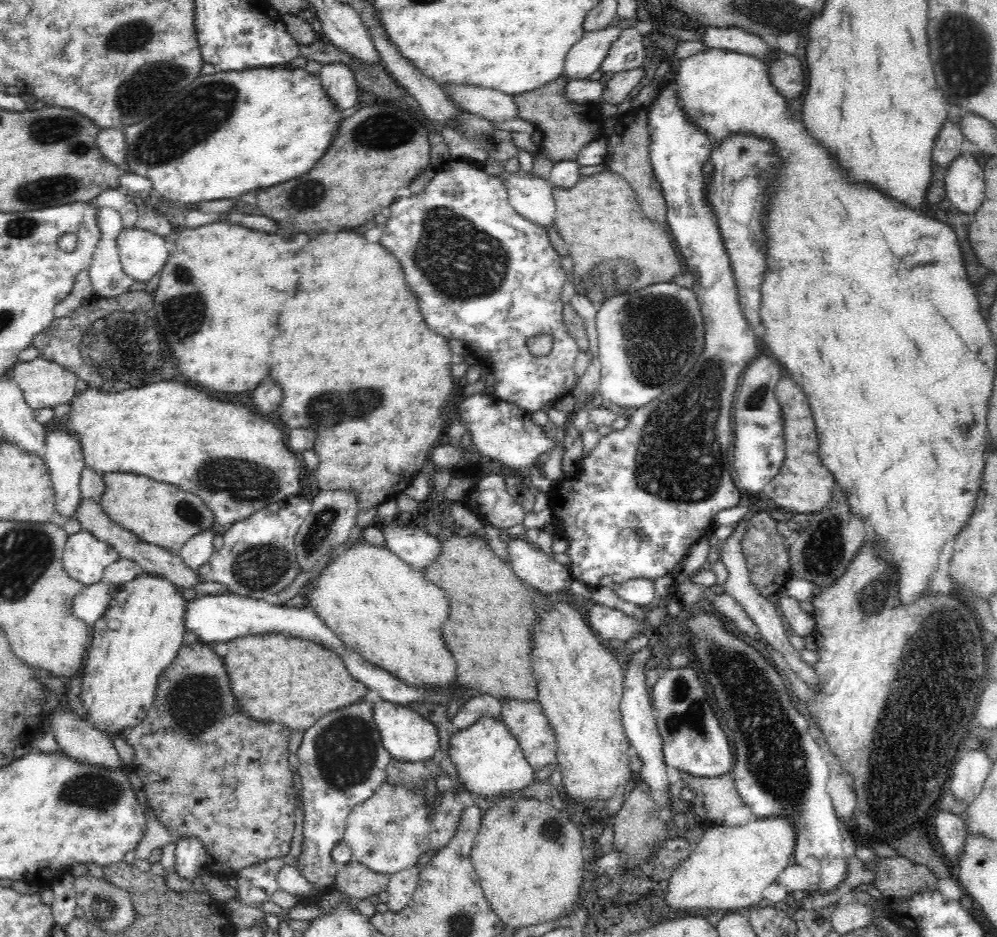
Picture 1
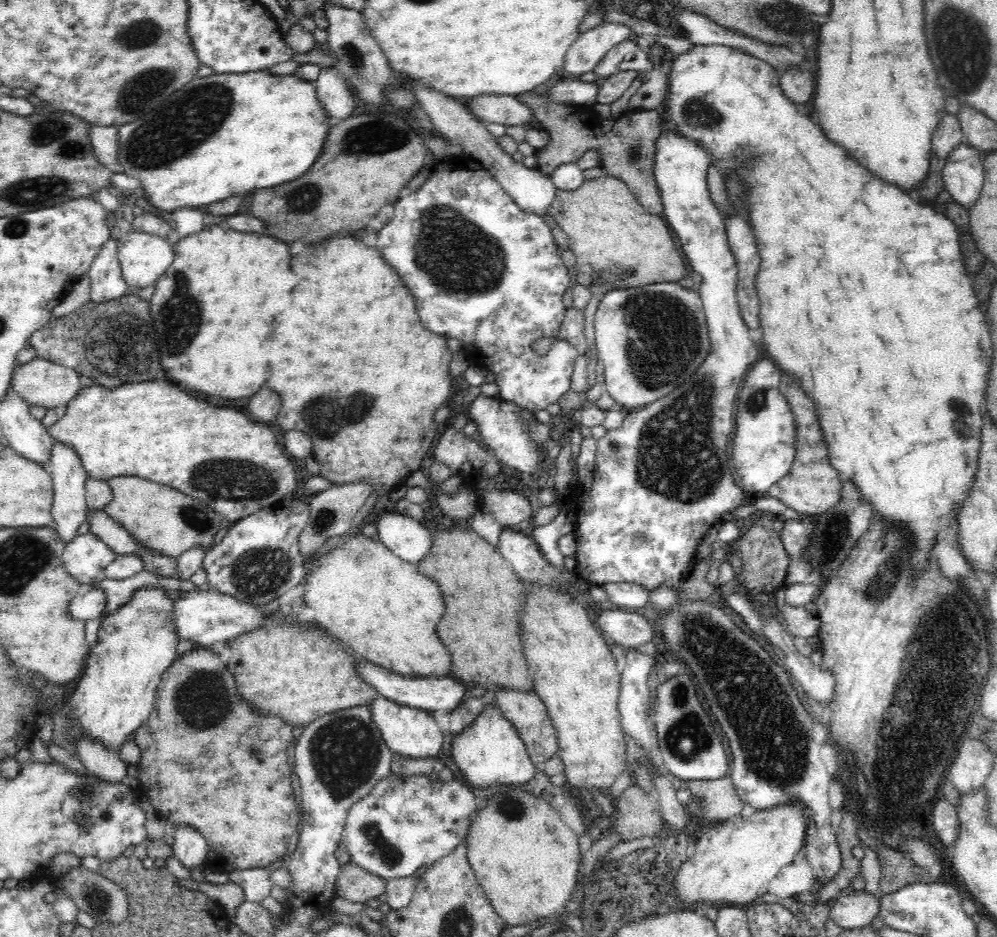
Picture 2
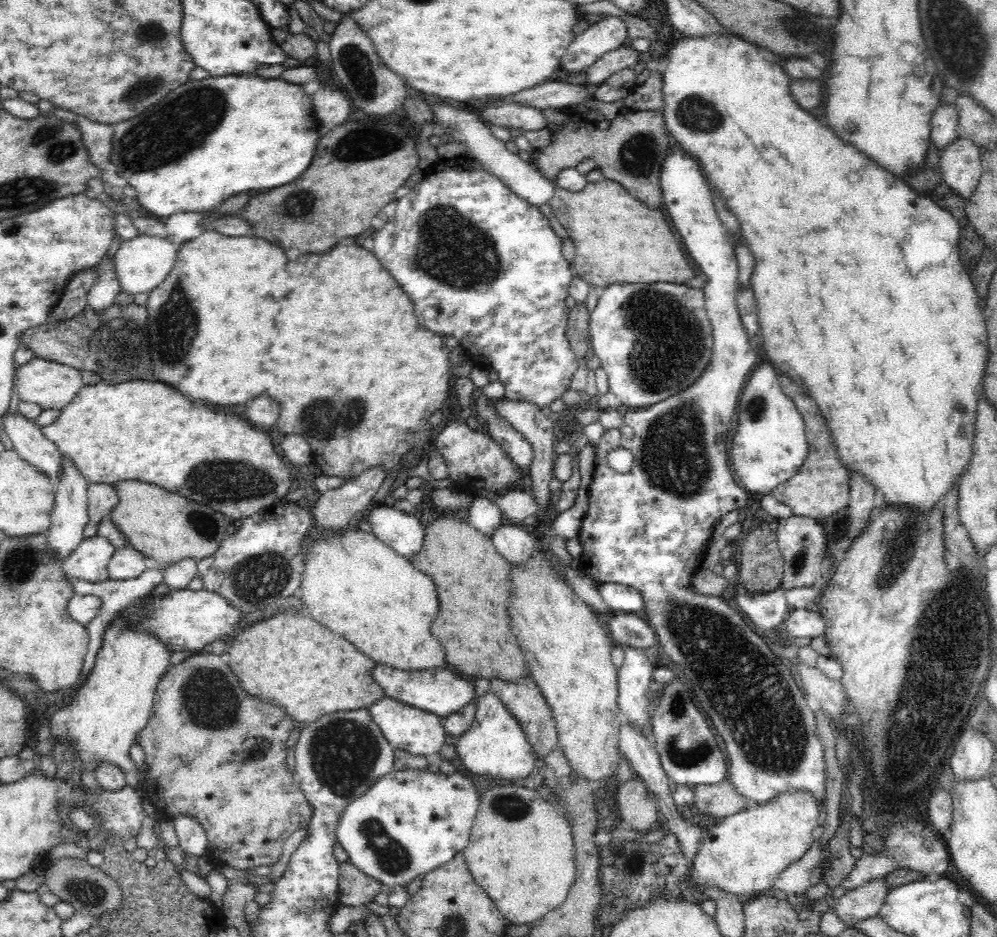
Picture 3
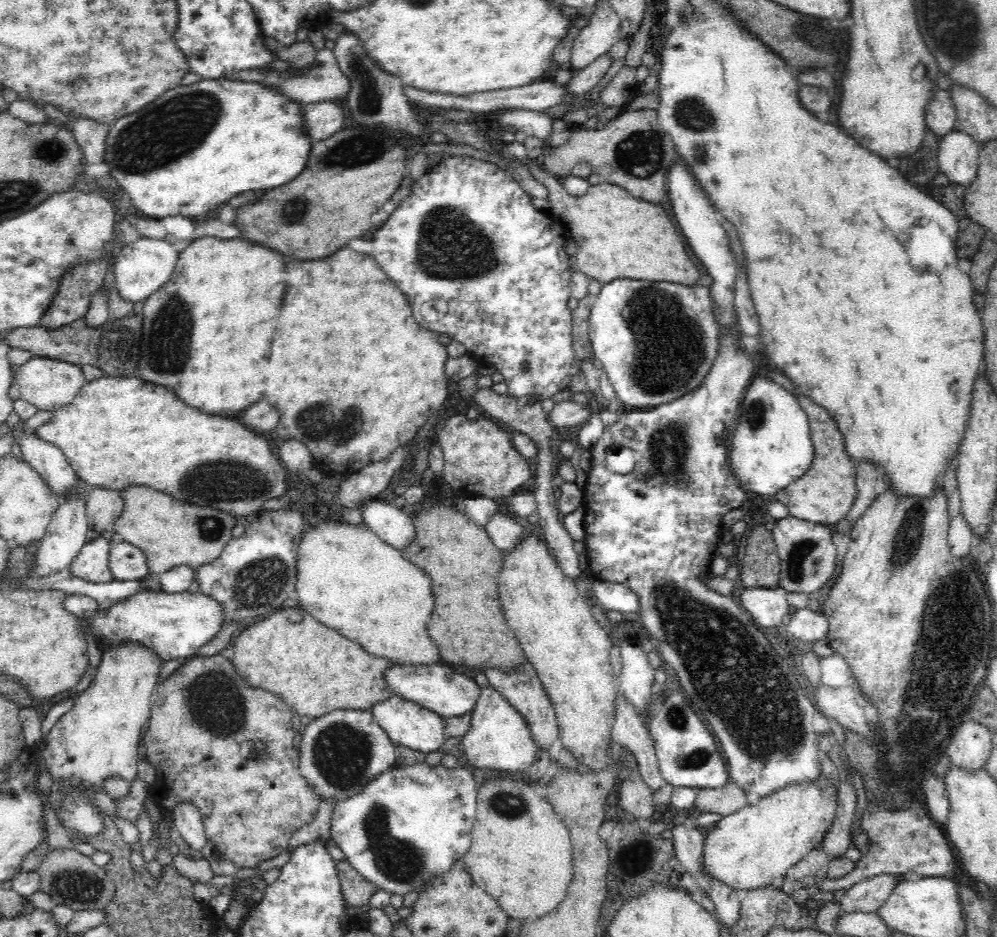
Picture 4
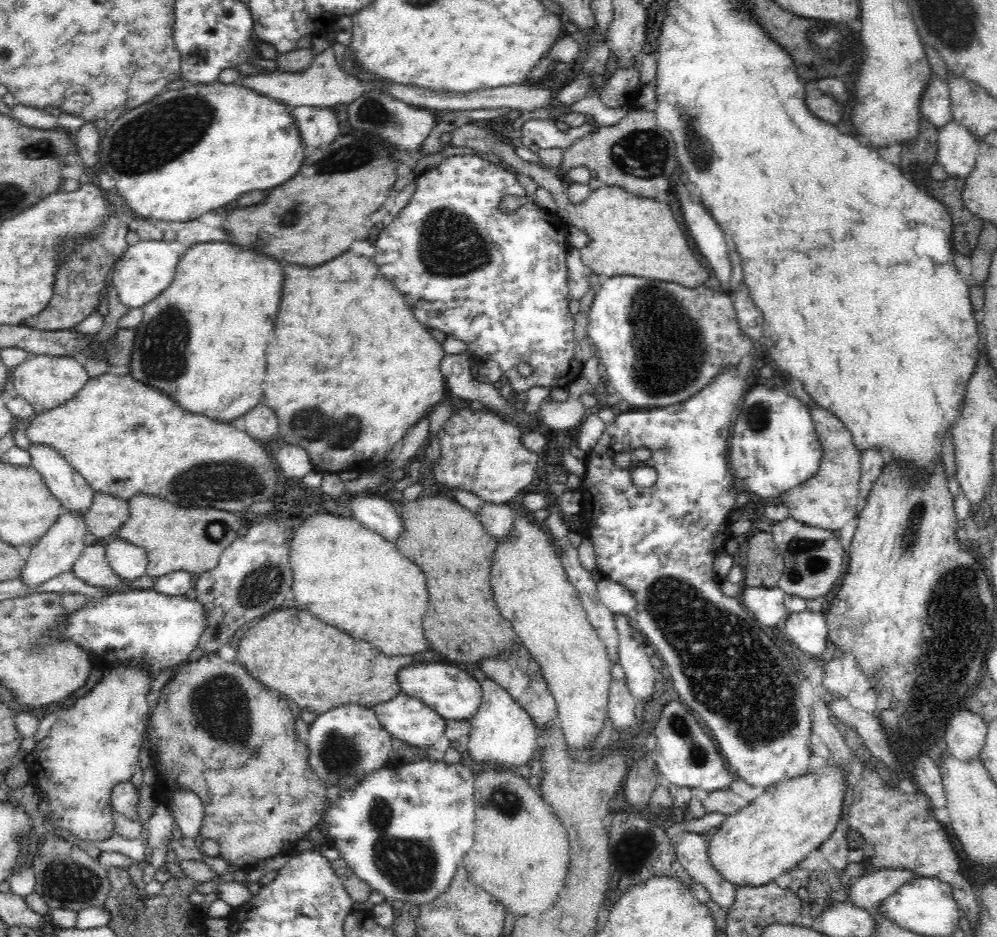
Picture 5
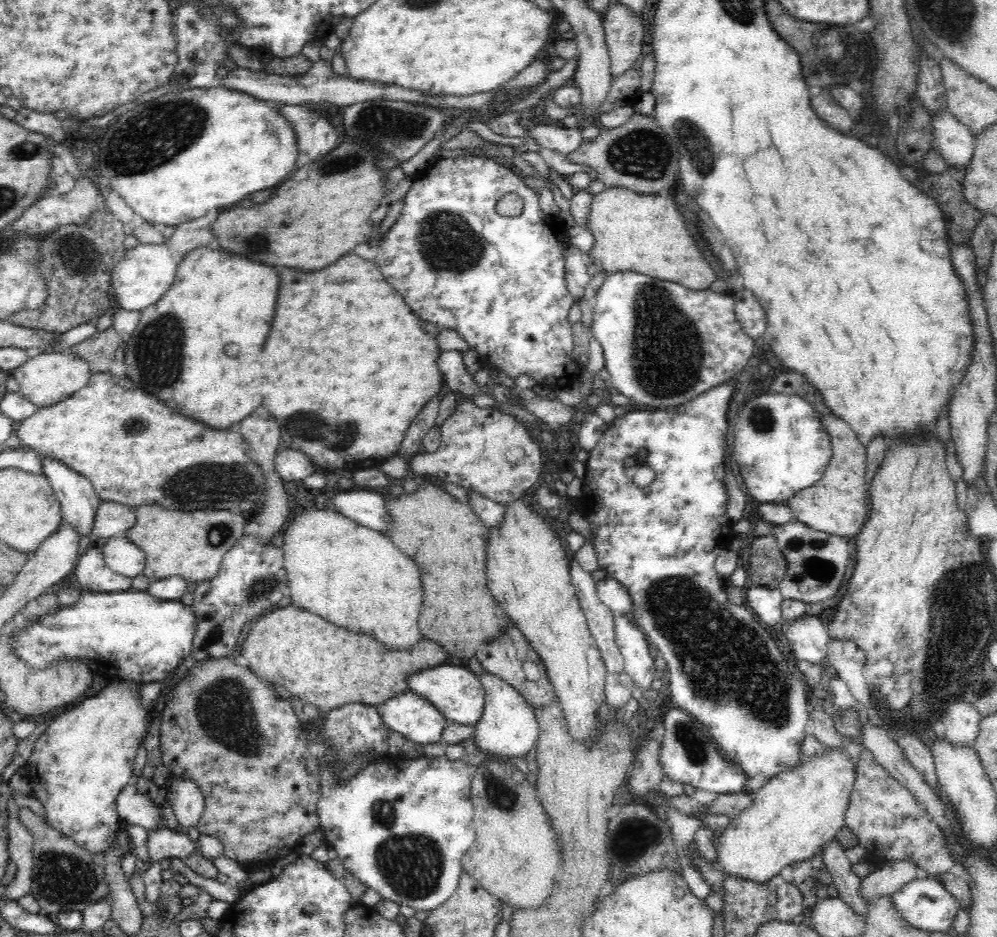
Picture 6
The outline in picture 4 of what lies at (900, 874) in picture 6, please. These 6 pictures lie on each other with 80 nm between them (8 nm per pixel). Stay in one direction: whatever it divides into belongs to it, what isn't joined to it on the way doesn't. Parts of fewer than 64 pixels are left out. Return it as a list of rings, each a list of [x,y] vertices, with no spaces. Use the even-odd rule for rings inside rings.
[[[882,874],[868,878],[864,882],[858,882],[852,888],[845,890],[842,899],[838,901],[840,912],[877,913],[897,884],[897,876],[892,874]]]

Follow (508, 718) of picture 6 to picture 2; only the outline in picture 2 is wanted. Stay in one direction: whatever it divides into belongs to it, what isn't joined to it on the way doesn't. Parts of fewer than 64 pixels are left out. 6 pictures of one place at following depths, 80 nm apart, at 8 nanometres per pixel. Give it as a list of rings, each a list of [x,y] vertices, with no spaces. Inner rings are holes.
[[[488,705],[474,722],[451,740],[450,756],[469,787],[486,789],[504,785],[524,787],[537,771],[514,725],[497,705]]]

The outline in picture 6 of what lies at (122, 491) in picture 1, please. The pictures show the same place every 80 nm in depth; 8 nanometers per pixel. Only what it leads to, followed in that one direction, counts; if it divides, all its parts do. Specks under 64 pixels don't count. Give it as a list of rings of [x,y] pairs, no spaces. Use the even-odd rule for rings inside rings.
[[[159,504],[134,506],[134,522],[124,534],[145,552],[143,574],[150,580],[179,574],[187,582],[202,582],[216,576],[222,556],[240,541],[248,523],[241,511],[196,510],[182,512]]]

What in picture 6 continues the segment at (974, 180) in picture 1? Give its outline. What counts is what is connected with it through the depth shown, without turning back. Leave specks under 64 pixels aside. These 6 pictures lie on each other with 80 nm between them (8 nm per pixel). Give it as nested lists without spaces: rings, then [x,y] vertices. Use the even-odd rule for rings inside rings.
[[[948,110],[934,114],[933,146],[948,166],[964,169],[974,154],[974,135]]]

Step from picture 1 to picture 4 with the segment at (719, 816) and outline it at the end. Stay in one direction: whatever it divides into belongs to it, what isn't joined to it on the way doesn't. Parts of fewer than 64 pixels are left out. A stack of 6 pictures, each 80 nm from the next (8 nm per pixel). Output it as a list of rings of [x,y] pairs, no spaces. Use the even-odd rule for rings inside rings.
[[[728,782],[718,788],[697,789],[694,805],[702,813],[716,813],[726,817],[746,807],[748,800],[736,783]]]

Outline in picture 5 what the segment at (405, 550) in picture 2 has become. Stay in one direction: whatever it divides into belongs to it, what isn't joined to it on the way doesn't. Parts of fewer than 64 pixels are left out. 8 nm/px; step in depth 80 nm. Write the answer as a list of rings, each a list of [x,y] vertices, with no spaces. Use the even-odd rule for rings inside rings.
[[[374,494],[344,498],[353,518],[360,521],[368,530],[382,535],[388,542],[396,542],[396,538],[403,533],[402,517],[389,501]]]

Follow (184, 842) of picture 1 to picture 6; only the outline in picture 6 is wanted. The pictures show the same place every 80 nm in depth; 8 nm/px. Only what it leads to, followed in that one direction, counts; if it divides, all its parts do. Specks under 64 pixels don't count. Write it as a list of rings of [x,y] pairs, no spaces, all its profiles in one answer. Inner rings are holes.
[[[174,779],[171,781],[167,789],[166,800],[172,807],[176,819],[178,819],[179,829],[183,832],[190,833],[193,827],[197,827],[200,824],[200,818],[202,818],[205,810],[205,801],[198,786],[190,780]]]

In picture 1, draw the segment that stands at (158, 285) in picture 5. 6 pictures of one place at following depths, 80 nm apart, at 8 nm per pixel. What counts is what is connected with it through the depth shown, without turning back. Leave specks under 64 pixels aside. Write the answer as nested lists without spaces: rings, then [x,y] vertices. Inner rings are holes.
[[[136,226],[123,228],[116,248],[128,277],[146,282],[163,266],[170,251],[164,238]]]

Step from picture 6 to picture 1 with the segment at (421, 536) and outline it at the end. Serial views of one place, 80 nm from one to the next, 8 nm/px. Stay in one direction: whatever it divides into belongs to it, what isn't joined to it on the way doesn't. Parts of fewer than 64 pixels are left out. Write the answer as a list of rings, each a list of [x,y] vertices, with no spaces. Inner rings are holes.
[[[454,536],[441,544],[439,557],[423,573],[426,580],[440,586],[450,600],[450,618],[442,626],[442,636],[458,664],[458,685],[464,684],[499,701],[506,698],[536,701],[537,682],[530,666],[530,622],[534,622],[538,608],[528,593],[530,587],[516,576],[511,565],[488,548],[484,540]]]

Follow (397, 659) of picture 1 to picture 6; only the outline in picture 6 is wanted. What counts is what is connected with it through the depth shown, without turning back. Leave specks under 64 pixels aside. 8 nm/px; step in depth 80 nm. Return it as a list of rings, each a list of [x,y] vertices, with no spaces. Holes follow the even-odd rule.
[[[332,510],[304,512],[285,529],[283,568],[287,570],[292,605],[322,616],[326,621],[330,618],[330,622],[338,622],[338,626],[346,626],[348,630],[380,638],[378,641],[388,649],[408,650],[413,647],[410,642],[420,638],[418,606],[422,606],[422,580],[418,566],[394,548],[390,538]]]

